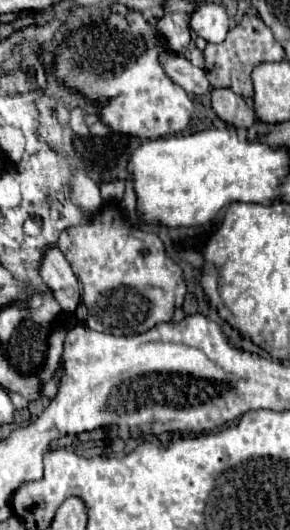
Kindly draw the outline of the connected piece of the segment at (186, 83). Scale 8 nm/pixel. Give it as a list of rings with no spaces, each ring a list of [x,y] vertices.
[[[162,53],[160,63],[162,63],[166,75],[170,75],[170,79],[174,79],[180,87],[184,87],[186,93],[198,97],[198,95],[206,95],[212,91],[206,71],[194,67],[186,57]]]

